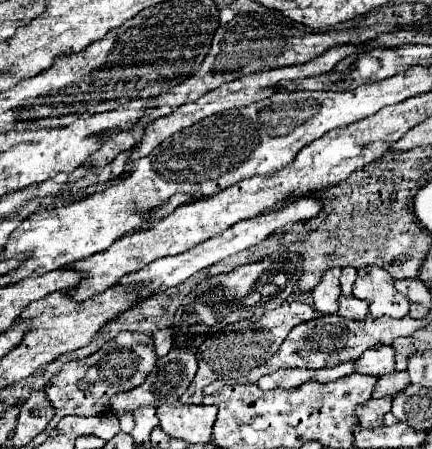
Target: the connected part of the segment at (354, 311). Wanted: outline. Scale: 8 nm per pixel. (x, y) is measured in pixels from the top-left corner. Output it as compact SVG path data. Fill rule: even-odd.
M341 295L337 313L341 317L345 317L345 319L359 319L359 321L363 321L365 315L369 313L369 307L367 307L367 303L363 303L363 299L357 299L353 295L349 295L349 297Z

